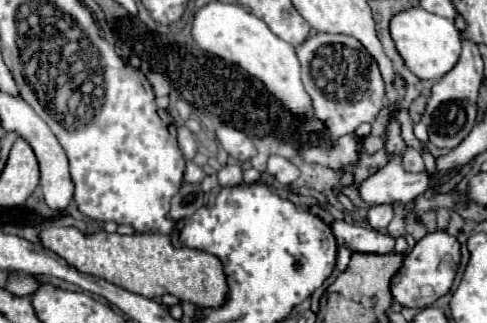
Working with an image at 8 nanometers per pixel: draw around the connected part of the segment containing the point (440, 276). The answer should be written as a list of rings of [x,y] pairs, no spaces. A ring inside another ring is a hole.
[[[434,231],[422,237],[416,247],[404,257],[404,265],[398,271],[396,281],[392,283],[392,295],[402,307],[428,307],[442,295],[446,295],[454,283],[456,271],[460,265],[460,243],[454,235],[446,231]],[[424,285],[430,285],[434,295],[424,297],[420,291]]]

